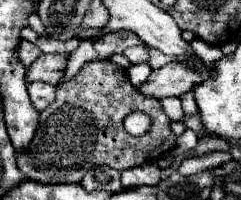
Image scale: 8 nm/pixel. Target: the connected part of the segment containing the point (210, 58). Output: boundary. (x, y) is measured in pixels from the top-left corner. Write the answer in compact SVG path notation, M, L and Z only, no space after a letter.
M196 37L190 45L192 45L194 53L196 53L196 55L204 61L204 65L208 65L208 67L210 67L214 61L218 61L218 59L222 57L222 51L220 51L218 47L208 45L208 43L204 43L204 41L202 41L202 39L198 39L198 37Z

